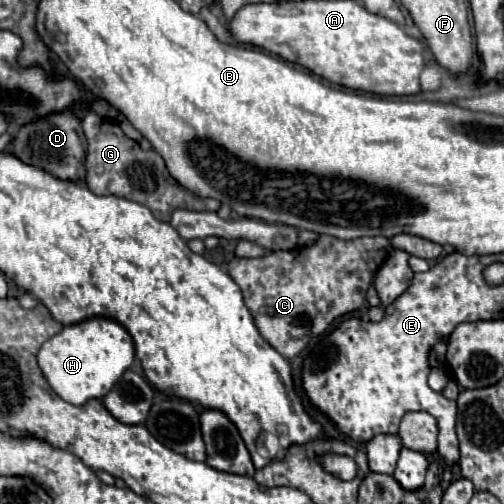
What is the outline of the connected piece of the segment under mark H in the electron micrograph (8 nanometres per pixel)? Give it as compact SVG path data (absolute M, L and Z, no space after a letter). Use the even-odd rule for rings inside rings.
M90 317L90 319L84 319L74 325L64 325L62 331L56 333L54 337L46 339L38 351L38 365L40 365L48 385L52 387L52 391L58 397L62 397L64 401L68 401L72 405L82 405L88 399L102 399L112 389L112 385L122 377L126 367L132 365L132 361L134 361L134 341L132 341L130 333L126 331L124 325L120 325L118 321L108 319L108 317Z

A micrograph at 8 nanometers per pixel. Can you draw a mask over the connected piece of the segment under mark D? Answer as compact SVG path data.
M62 111L56 115L50 115L46 119L40 119L36 123L24 125L16 131L16 139L10 145L10 151L22 159L28 165L36 165L48 173L52 173L58 179L68 179L68 181L84 181L86 169L84 169L84 143L80 137L78 129L78 119L72 111Z

